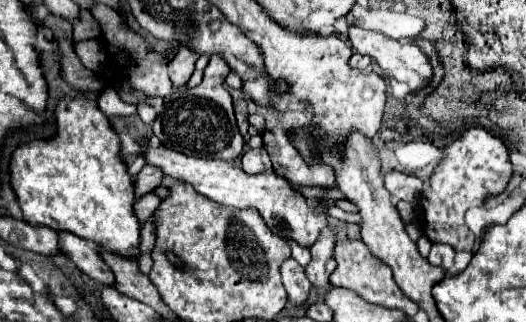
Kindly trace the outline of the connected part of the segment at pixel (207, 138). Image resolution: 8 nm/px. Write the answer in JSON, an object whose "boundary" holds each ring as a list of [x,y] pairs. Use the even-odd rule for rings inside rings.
{"boundary":[[[212,57],[204,69],[204,79],[194,89],[176,89],[164,103],[164,111],[156,117],[154,135],[172,151],[192,157],[212,157],[234,161],[244,147],[244,139],[236,127],[232,97],[224,89],[224,79],[230,73],[220,57]]]}

